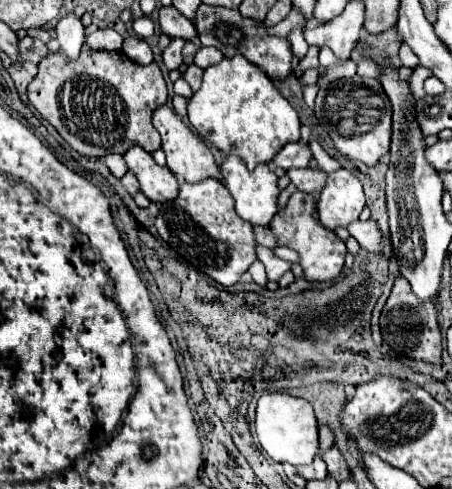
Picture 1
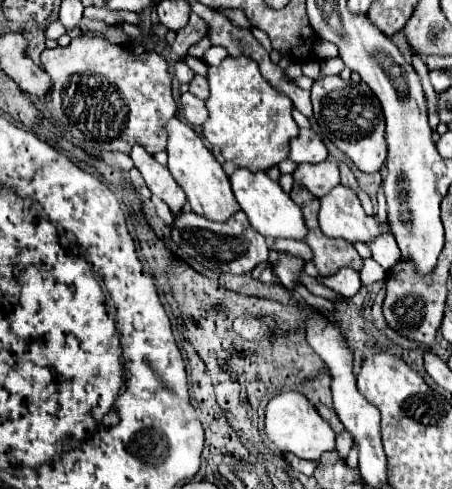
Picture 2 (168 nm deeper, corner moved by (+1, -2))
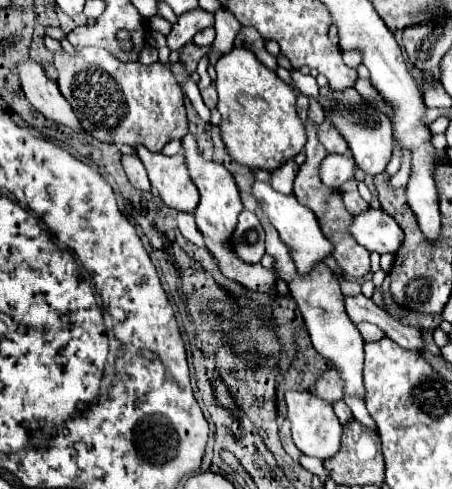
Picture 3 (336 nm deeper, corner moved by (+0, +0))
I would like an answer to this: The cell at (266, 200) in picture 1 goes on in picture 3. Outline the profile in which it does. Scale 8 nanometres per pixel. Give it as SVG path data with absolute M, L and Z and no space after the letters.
M254 181L252 193L260 201L260 207L268 215L270 223L276 227L282 243L290 249L290 253L294 257L294 265L296 265L300 275L308 275L316 263L322 263L326 257L332 255L334 245L320 233L320 225L318 225L316 215L308 207L300 205L294 195L278 193L268 183L260 183L260 181Z

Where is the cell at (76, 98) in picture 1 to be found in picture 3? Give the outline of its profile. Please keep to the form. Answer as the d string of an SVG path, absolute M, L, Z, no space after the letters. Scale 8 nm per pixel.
M86 47L78 51L78 57L54 53L54 67L58 71L58 87L86 133L104 143L144 145L150 151L162 151L168 141L182 139L188 133L184 93L170 71L170 65L179 57L178 52L172 51L168 65L158 61L148 67L138 61L124 65L106 49Z

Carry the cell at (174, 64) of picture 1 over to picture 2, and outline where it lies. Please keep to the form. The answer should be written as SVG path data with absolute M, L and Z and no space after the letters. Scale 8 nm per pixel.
M191 11L189 23L187 23L181 31L177 31L175 41L171 43L171 51L173 51L177 57L185 57L185 55L187 55L187 49L189 49L191 45L195 45L197 41L201 41L205 35L207 35L207 25L205 25L205 21Z

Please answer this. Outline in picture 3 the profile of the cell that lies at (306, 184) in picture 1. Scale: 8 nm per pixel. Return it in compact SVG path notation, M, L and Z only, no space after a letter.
M328 155L320 165L320 177L326 187L338 189L342 183L354 177L354 159L348 155Z

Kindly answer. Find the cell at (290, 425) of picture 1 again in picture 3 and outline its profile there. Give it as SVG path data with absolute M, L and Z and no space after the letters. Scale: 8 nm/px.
M288 391L286 393L286 417L292 423L292 437L296 447L310 457L318 457L326 461L340 449L340 437L342 437L342 425L338 417L332 411L332 405L324 399L316 397L310 391Z

